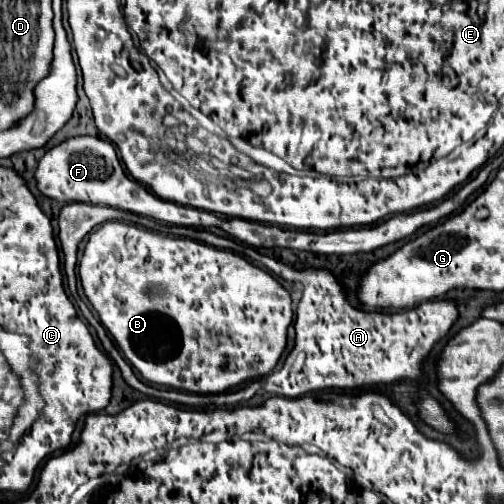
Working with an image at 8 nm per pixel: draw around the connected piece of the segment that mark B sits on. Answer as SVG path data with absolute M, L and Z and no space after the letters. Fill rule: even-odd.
M105 222L97 230L91 232L91 236L87 240L87 246L85 246L85 252L83 252L83 258L81 258L81 264L79 264L79 278L81 278L81 286L83 286L83 292L85 292L87 300L91 302L95 312L99 314L101 324L107 328L111 338L117 342L117 346L121 348L121 352L125 354L129 364L147 382L157 384L157 386L175 388L175 390L181 390L181 392L221 394L221 392L227 392L233 386L239 386L239 384L245 384L249 380L257 380L257 378L269 374L275 368L277 360L281 358L281 354L285 350L287 328L293 322L289 292L267 270L253 266L249 260L245 260L243 256L239 256L235 252L213 248L213 246L207 246L203 242L189 240L189 238L161 236L161 234L149 232L145 228L131 226L131 224L125 224L125 222Z

